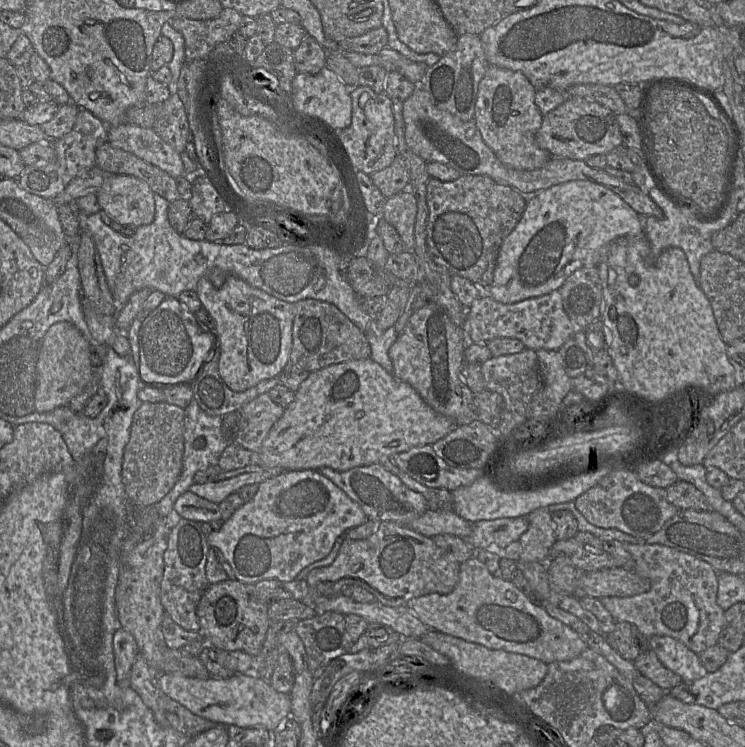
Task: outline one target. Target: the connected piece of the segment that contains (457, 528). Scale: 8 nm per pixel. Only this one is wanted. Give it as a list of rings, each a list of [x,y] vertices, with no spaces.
[[[428,509],[407,525],[411,530],[426,537],[449,534],[467,539],[472,531],[472,523],[453,511],[433,511]]]

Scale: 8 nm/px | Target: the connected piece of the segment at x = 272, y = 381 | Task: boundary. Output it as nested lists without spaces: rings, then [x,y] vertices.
[[[217,336],[212,359],[207,362],[201,373],[196,374],[190,383],[193,399],[208,415],[223,417],[249,403],[257,396],[268,393],[280,383],[279,376],[263,380],[244,391],[231,390],[221,378],[218,371],[220,346]]]

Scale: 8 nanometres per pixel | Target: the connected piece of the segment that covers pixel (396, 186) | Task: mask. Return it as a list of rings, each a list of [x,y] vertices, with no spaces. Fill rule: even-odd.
[[[398,154],[388,167],[369,176],[381,193],[386,198],[390,198],[407,189],[409,182],[408,164]]]

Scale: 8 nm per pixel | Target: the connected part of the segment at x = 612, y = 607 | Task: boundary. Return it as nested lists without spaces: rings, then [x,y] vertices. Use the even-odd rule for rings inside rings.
[[[624,544],[634,560],[633,571],[638,576],[648,579],[651,587],[649,591],[633,596],[600,598],[600,602],[615,621],[635,625],[648,639],[654,635],[672,637],[698,655],[708,647],[716,645],[719,634],[726,625],[725,610],[717,604],[717,571],[708,562],[665,545]]]

